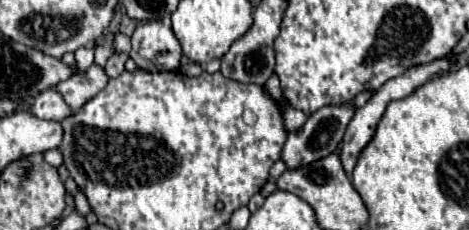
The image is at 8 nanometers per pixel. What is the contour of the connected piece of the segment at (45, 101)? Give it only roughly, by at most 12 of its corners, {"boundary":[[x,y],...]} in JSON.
{"boundary":[[57,89],[39,93],[31,113],[41,119],[73,115]]}

